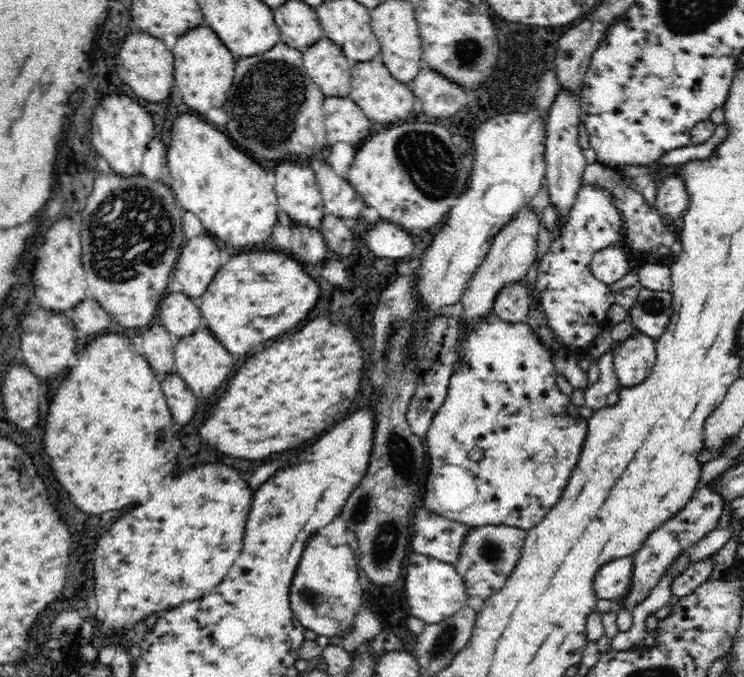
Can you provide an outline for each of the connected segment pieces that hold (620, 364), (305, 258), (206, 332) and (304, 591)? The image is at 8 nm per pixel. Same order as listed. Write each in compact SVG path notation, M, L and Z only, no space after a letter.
M637 332L629 339L616 343L613 367L622 387L630 388L648 379L656 362L655 339Z
M292 220L290 227L293 230L290 252L294 258L302 262L322 262L326 258L326 247L323 235L316 229Z
M206 325L188 336L177 339L174 347L174 360L174 371L183 378L190 389L194 390L198 398L212 396L220 388L220 384L226 380L226 376L230 374L230 366L234 364L232 354L228 354L226 347Z
M314 531L306 539L290 584L290 607L294 617L318 636L332 637L353 624L364 602L354 551L348 545L334 545L330 538Z

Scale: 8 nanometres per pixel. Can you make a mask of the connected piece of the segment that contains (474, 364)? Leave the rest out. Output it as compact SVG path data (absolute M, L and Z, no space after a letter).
M496 313L482 315L469 329L465 330L459 343L459 355L455 369L450 377L450 385L442 405L432 417L429 431L423 436L428 452L428 464L426 464L425 484L420 496L419 505L430 512L435 512L448 520L459 522L468 527L479 527L484 525L506 525L515 526L525 531L533 529L540 524L554 504L560 500L572 473L578 466L582 454L582 446L588 434L588 421L577 411L568 395L564 395L554 380L556 378L556 367L552 360L553 350L540 344L538 336L533 328L525 322L508 322Z

